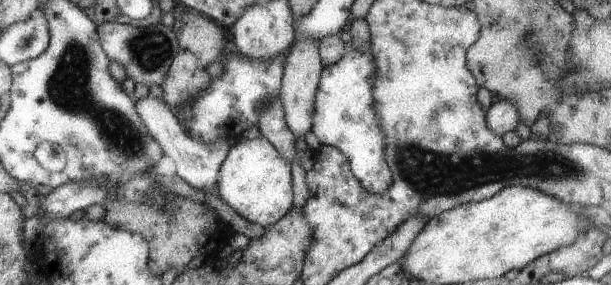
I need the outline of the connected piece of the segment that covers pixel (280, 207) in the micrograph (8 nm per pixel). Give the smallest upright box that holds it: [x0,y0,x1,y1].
[216,138,291,228]

